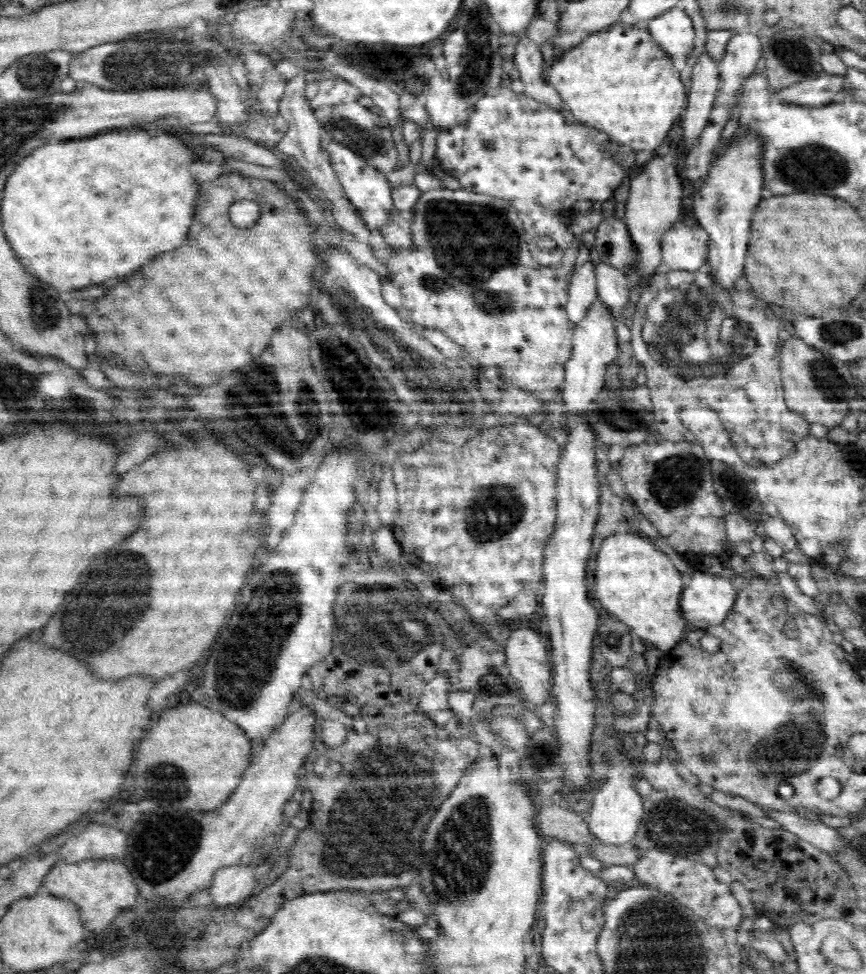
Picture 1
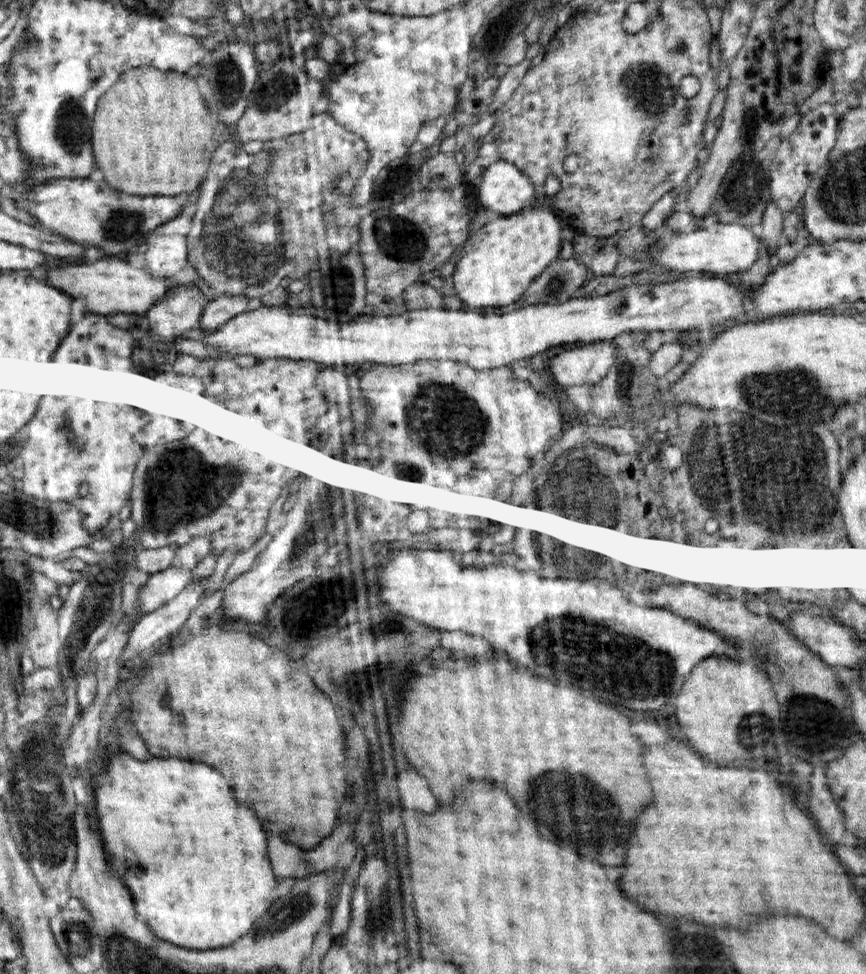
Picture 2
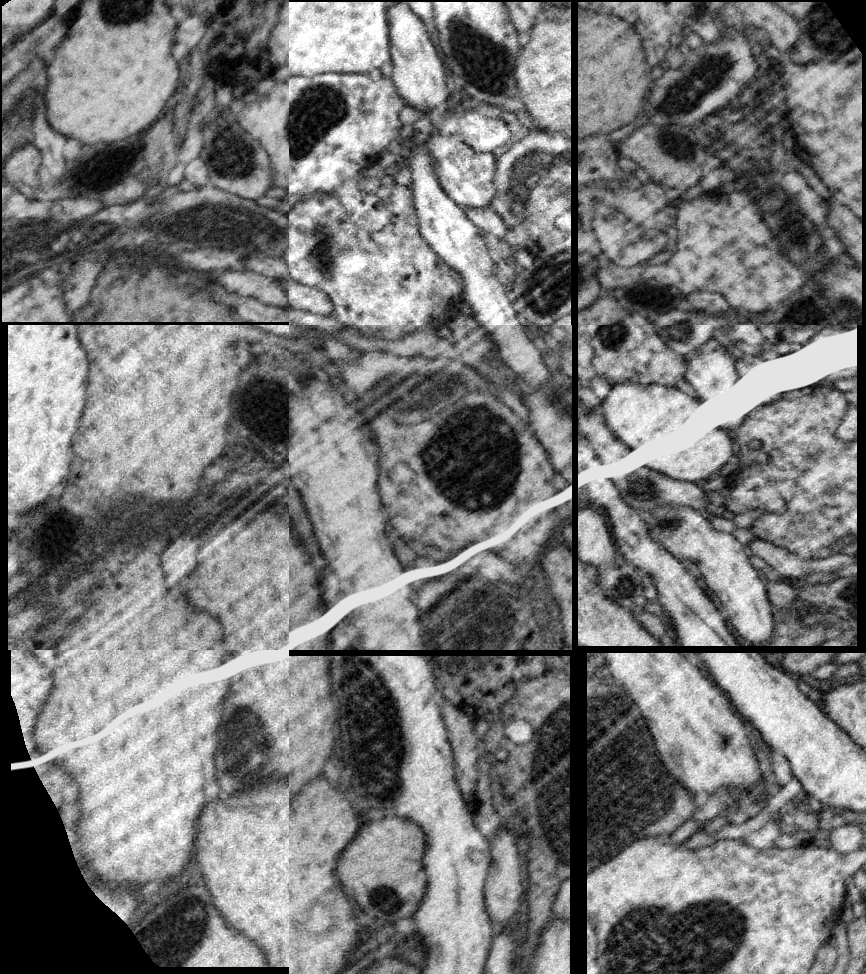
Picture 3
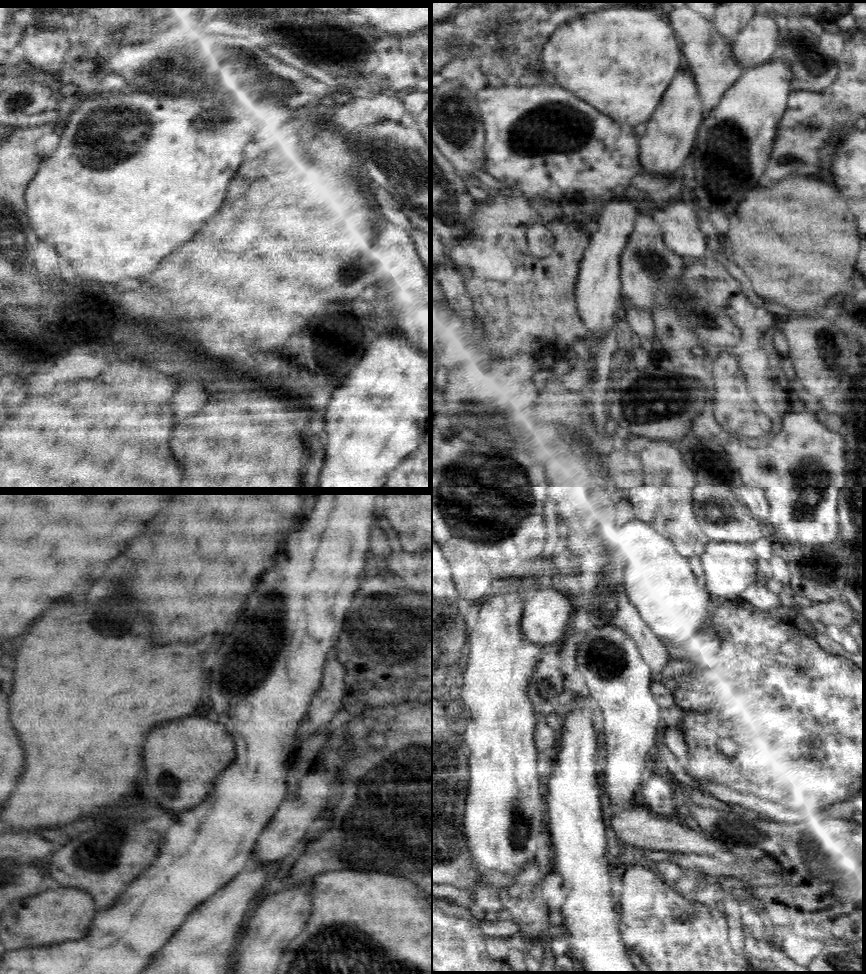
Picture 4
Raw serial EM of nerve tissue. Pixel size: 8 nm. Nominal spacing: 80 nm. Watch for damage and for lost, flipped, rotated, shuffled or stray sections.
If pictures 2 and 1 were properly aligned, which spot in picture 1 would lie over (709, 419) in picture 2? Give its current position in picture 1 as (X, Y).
(451, 764)

